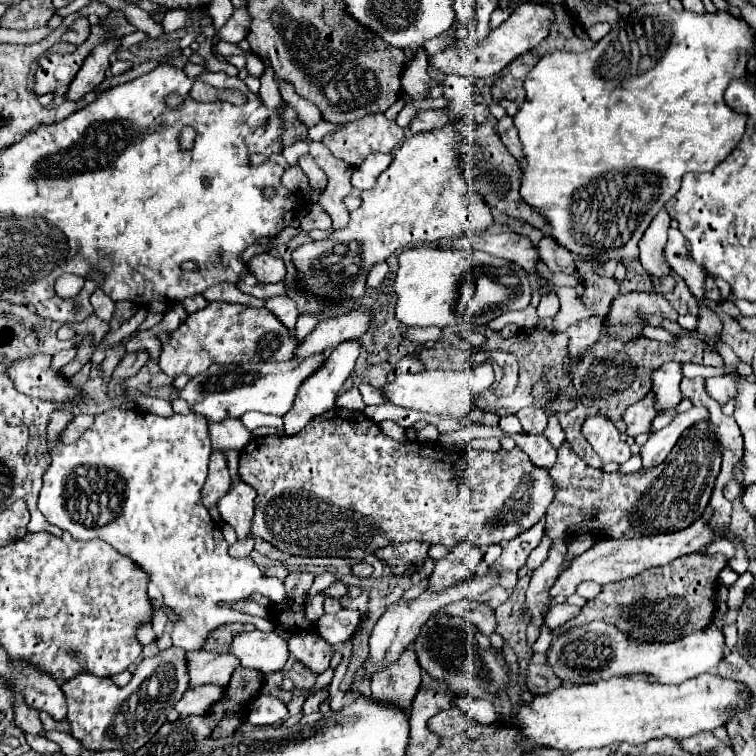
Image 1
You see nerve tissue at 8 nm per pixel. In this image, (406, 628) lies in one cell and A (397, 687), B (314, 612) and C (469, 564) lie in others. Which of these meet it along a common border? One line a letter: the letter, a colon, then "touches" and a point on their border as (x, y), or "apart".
A: touches (390, 664)
B: apart
C: touches (452, 585)

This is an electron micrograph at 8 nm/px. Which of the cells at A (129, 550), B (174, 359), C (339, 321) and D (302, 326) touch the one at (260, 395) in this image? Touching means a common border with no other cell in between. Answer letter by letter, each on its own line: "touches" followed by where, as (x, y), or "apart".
A: touches (201, 415)
B: touches (241, 363)
C: touches (309, 355)
D: apart

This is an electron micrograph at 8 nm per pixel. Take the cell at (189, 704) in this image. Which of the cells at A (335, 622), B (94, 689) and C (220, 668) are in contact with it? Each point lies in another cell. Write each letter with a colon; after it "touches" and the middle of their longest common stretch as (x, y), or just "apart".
A: apart
B: touches (179, 699)
C: touches (207, 684)

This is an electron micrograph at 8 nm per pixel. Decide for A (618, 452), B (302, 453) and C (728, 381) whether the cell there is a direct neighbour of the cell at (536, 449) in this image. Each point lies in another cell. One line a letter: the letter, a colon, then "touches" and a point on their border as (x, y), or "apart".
A: apart
B: touches (529, 459)
C: apart

